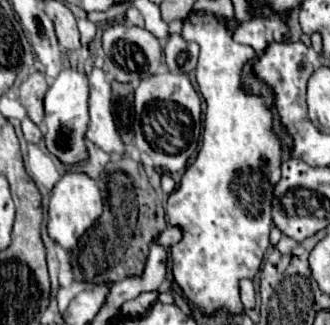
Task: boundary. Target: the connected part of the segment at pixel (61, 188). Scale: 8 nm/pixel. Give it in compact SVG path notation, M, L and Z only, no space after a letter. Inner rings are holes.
M67 171L51 191L49 221L47 221L49 237L53 241L57 241L65 251L69 251L77 245L79 237L95 223L95 219L101 215L101 211L103 211L103 199L101 199L95 179L91 179L87 173Z

